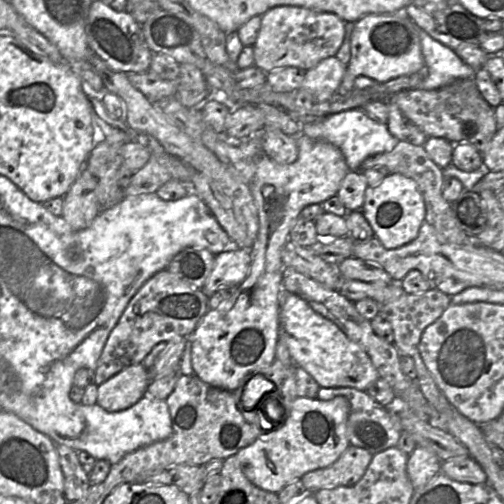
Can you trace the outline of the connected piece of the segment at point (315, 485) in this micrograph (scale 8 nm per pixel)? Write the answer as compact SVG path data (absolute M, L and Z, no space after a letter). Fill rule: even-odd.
M349 445L331 466L306 473L301 482L311 494L324 488L353 486L364 475L372 457L365 449Z

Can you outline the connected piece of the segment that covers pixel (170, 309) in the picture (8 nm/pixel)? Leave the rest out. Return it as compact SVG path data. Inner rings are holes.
M167 269L155 273L130 299L110 332L94 371L93 384L100 385L124 368L142 363L160 342L191 336L208 310L208 297L201 288L193 288Z

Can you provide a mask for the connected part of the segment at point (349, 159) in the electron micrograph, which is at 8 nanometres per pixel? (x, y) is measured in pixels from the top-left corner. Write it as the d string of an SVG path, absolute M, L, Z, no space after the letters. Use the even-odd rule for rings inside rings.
M358 108L328 115L318 123L299 125L308 137L329 142L338 147L351 171L359 171L361 163L369 156L390 152L399 140L388 130L386 124L376 123Z

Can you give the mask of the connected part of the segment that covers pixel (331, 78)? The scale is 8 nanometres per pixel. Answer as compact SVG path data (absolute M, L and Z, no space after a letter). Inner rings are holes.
M335 56L325 58L306 71L300 89L309 91L318 100L324 101L337 90L346 73L346 68L347 65L341 63Z

